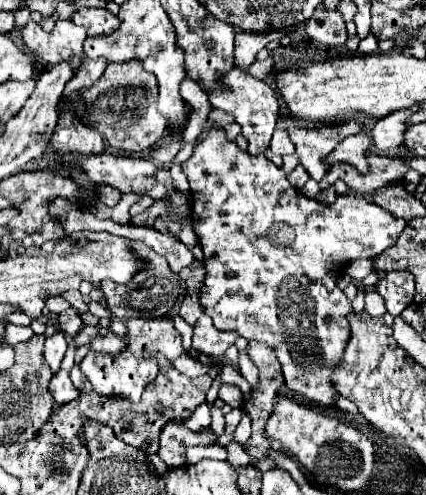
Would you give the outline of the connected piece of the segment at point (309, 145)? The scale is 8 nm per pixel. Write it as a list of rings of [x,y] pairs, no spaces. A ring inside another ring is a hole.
[[[295,124],[287,126],[289,138],[297,148],[297,154],[301,158],[303,168],[307,170],[307,174],[321,182],[321,178],[329,172],[329,166],[323,162],[333,150],[335,146],[345,140],[351,134],[361,132],[363,124],[341,124],[339,128],[319,128],[319,130],[309,130],[309,128],[299,128]]]

